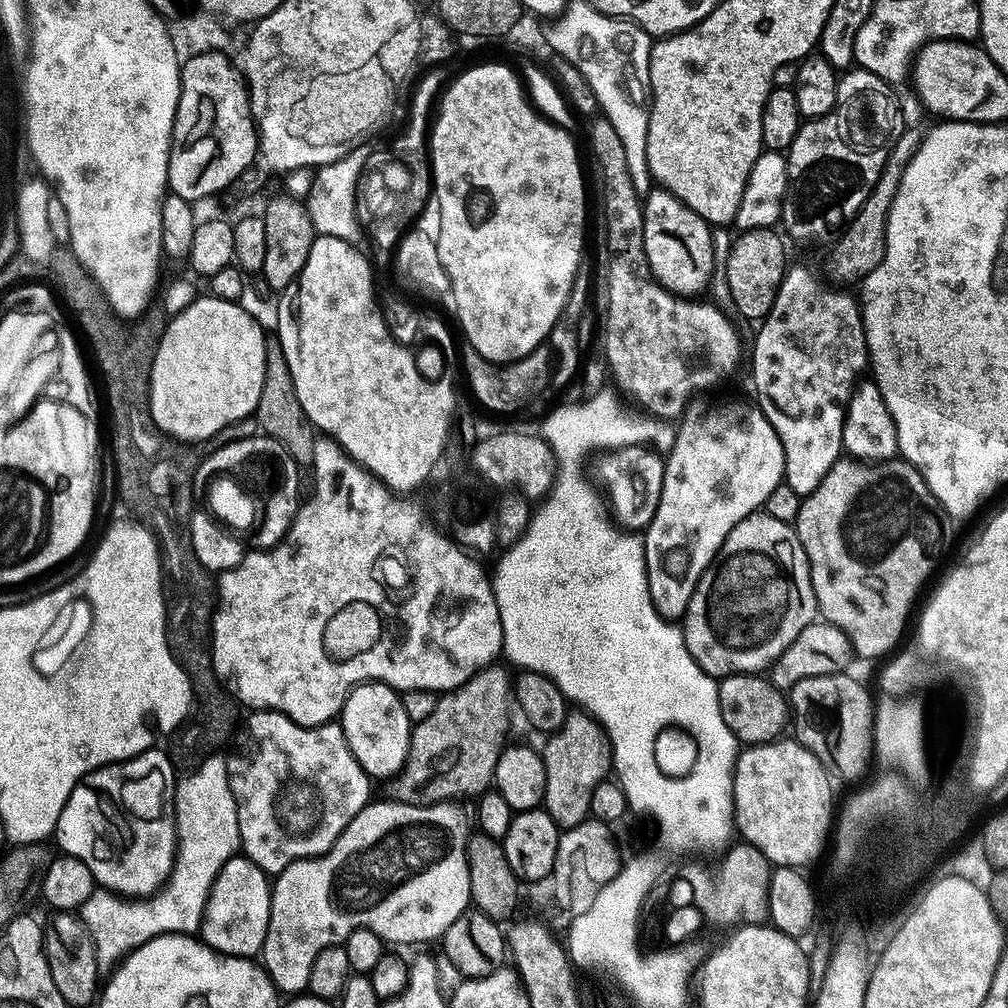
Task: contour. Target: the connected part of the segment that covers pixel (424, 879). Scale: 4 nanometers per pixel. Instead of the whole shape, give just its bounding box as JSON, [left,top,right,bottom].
[262,802,472,994]

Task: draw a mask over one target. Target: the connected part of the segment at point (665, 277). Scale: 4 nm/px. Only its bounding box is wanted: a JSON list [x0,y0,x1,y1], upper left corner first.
[642,187,716,294]

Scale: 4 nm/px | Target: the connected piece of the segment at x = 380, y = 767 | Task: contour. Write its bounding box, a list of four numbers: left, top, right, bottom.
[338,684,414,778]

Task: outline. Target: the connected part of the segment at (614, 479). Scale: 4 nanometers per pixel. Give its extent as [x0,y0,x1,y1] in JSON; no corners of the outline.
[596,446,664,530]

